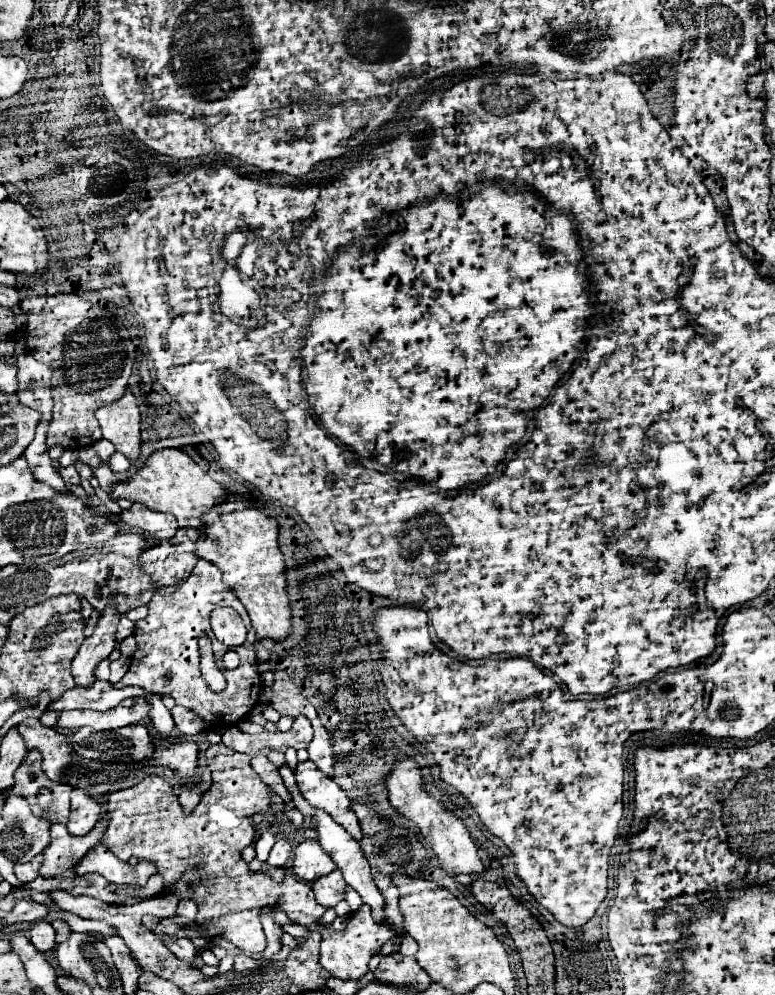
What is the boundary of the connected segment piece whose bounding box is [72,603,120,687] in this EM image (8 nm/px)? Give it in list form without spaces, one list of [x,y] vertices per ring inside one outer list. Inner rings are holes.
[[[110,603],[110,607],[106,607],[104,615],[100,617],[92,637],[88,637],[82,643],[78,655],[74,657],[72,675],[78,687],[90,687],[96,681],[94,669],[102,659],[106,659],[114,651],[114,645],[116,645],[114,633],[116,633],[118,621],[120,619],[118,615],[114,615],[114,605]]]

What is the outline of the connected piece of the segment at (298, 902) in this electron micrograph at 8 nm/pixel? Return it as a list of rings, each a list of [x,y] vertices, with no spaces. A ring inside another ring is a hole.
[[[223,743],[212,744],[205,751],[207,764],[211,770],[212,784],[200,799],[200,805],[192,815],[186,815],[172,795],[172,787],[164,776],[148,775],[142,778],[142,783],[124,791],[116,791],[106,795],[106,813],[110,815],[110,827],[102,837],[102,843],[114,851],[114,855],[122,861],[128,861],[136,855],[140,861],[158,863],[158,871],[164,879],[166,893],[182,899],[194,899],[198,903],[198,925],[206,927],[210,937],[224,937],[234,943],[244,953],[260,953],[264,951],[264,931],[258,919],[258,911],[262,907],[282,907],[292,923],[310,925],[316,923],[326,907],[318,905],[314,899],[312,887],[308,883],[300,883],[286,869],[284,883],[274,883],[264,873],[252,873],[248,863],[242,861],[240,851],[250,845],[255,839],[256,831],[252,825],[251,816],[256,813],[266,813],[272,807],[272,791],[260,781],[258,773],[250,765],[250,755],[236,753]]]

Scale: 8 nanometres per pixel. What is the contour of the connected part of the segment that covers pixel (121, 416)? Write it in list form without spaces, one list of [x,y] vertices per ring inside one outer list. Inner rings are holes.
[[[126,391],[122,399],[100,407],[96,419],[102,427],[104,439],[114,443],[114,447],[130,461],[136,461],[140,455],[140,411],[136,397]]]

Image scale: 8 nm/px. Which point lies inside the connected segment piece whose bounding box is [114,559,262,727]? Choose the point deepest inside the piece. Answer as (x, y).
(166, 662)

